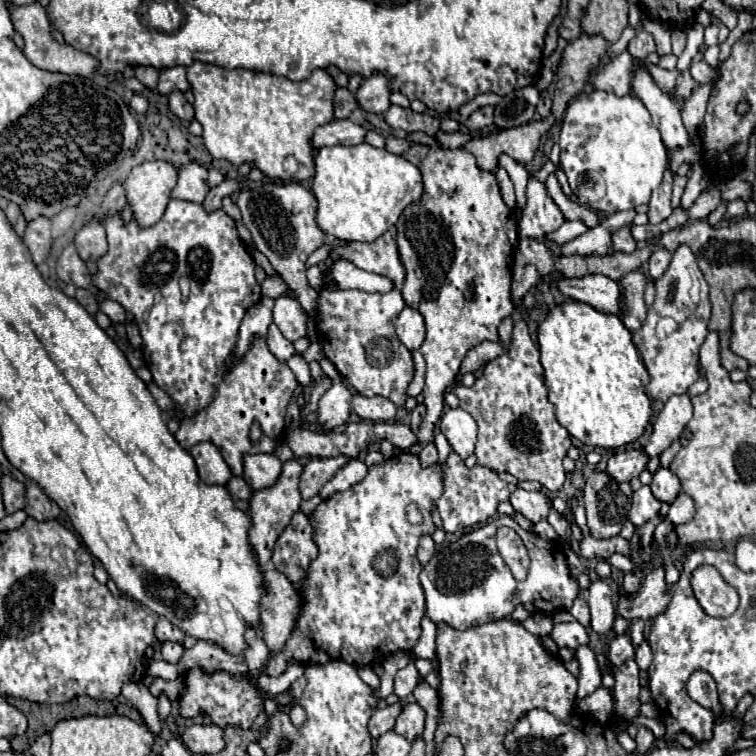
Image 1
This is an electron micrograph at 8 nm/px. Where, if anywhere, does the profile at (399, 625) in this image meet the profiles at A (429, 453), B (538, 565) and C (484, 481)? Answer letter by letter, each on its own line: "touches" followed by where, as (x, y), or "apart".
A: touches (421, 465)
B: touches (422, 589)
C: touches (442, 485)

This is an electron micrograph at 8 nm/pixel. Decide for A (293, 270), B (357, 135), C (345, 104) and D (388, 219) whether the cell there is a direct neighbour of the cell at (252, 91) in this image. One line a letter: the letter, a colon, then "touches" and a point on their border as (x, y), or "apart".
A: touches (286, 180)
B: touches (314, 130)
C: touches (331, 103)
D: touches (314, 165)

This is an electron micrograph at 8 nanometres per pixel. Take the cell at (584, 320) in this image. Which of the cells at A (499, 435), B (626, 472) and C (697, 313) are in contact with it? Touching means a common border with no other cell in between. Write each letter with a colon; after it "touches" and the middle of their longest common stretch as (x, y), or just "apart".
A: touches (547, 397)
B: touches (622, 447)
C: touches (644, 367)

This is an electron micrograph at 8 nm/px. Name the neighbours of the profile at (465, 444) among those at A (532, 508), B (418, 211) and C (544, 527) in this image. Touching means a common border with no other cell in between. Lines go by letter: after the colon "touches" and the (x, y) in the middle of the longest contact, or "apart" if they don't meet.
A: apart
B: touches (440, 417)
C: apart

